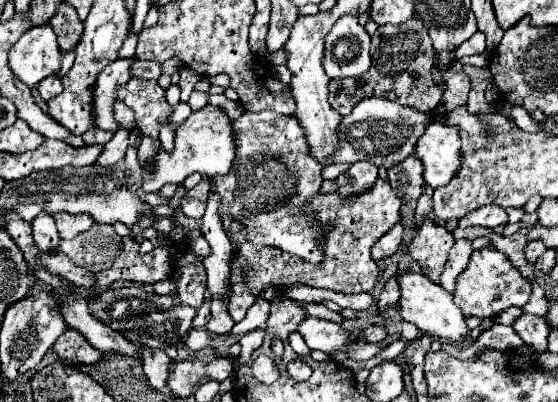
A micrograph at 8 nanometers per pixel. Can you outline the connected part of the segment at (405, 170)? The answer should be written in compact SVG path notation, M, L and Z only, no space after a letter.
M410 154L402 164L396 164L388 170L388 182L392 188L404 188L402 190L402 222L414 224L414 210L420 194L426 188L426 182L422 180L422 162Z

